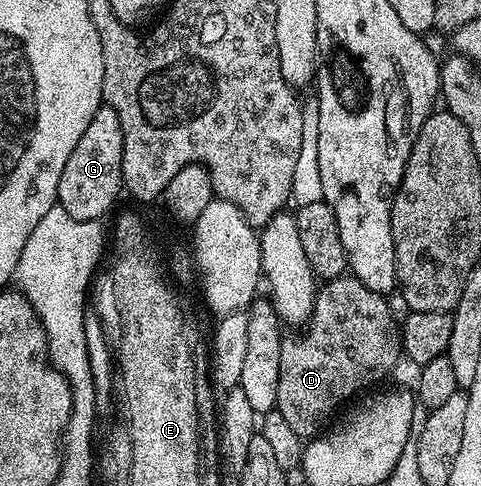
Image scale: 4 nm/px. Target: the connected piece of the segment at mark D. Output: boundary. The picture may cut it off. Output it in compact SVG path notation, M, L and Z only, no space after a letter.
M343 276L343 277L341 277L341 278L331 278L331 279L329 279L329 280L326 280L326 281L323 281L323 282L322 282L322 283L321 283L321 285L319 285L319 287L318 287L318 295L317 295L317 296L316 296L316 300L315 300L315 301L314 301L314 307L313 307L313 308L312 308L312 312L311 312L311 313L310 313L310 319L308 319L308 321L307 321L307 322L306 322L306 325L305 325L305 327L304 327L304 329L303 329L303 330L302 330L302 331L301 331L301 332L290 332L290 333L287 333L287 334L286 334L286 335L285 335L285 337L283 337L283 340L282 340L282 343L281 343L281 344L280 344L280 380L279 380L279 388L278 388L278 389L277 389L277 391L276 391L276 396L277 396L277 397L278 397L278 403L277 403L277 407L276 407L276 411L278 411L278 413L279 413L279 414L280 414L280 416L282 416L282 417L283 417L283 418L284 418L284 420L286 420L286 421L287 421L287 422L288 422L288 426L289 426L289 428L292 428L292 430L293 430L293 432L294 432L294 433L296 433L296 434L297 434L297 435L298 435L298 437L300 437L300 439L302 439L302 440L309 440L309 439L311 439L311 438L313 438L313 437L315 437L315 436L317 436L317 435L319 435L319 434L321 434L321 433L323 433L323 431L325 431L325 430L326 430L326 429L327 429L327 427L329 427L329 426L330 426L330 425L331 425L331 422L332 422L332 419L333 419L333 418L334 418L334 417L335 417L335 415L337 415L337 414L338 414L338 413L339 413L339 411L341 411L341 410L342 410L342 409L343 409L343 407L345 407L345 406L346 406L346 405L347 405L347 403L346 403L346 404L345 404L345 402L346 402L346 401L348 401L348 400L349 400L349 398L354 398L354 397L355 397L355 398L354 398L354 399L357 399L357 398L358 398L358 397L359 397L359 395L361 395L361 394L362 394L362 393L363 393L363 392L366 392L366 391L369 391L369 390L370 390L370 389L371 389L371 388L374 388L374 387L377 387L377 386L378 386L378 385L379 385L379 384L382 384L382 383L378 383L378 384L377 384L377 382L382 382L382 381L384 381L384 380L385 380L385 378L386 378L386 377L388 377L388 376L389 376L389 374L390 374L390 373L392 373L392 372L393 372L393 370L394 370L394 369L396 369L396 368L397 368L397 366L398 366L398 354L399 354L399 358L400 358L400 334L399 334L399 331L398 331L398 330L397 330L397 329L396 329L396 318L395 318L395 322L394 322L394 318L393 318L393 316L392 316L392 315L390 315L390 306L389 306L389 304L388 304L388 303L386 303L386 301L387 301L387 299L386 299L386 298L385 298L385 297L383 297L383 295L381 295L381 294L377 294L377 293L376 293L376 292L372 292L372 288L368 288L368 287L367 287L367 286L365 286L365 284L364 284L364 283L362 283L362 281L360 281L360 280L359 280L359 279L358 279L358 278L357 278L357 277L356 277L356 276Z

